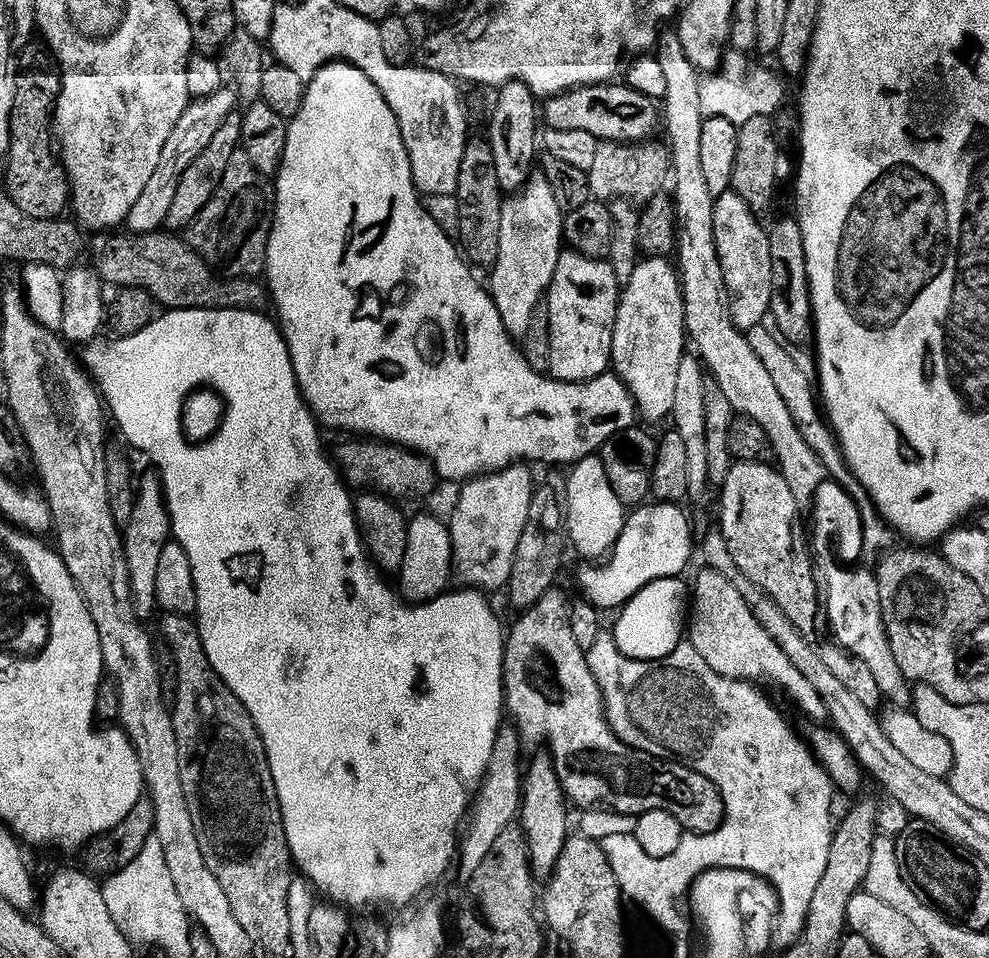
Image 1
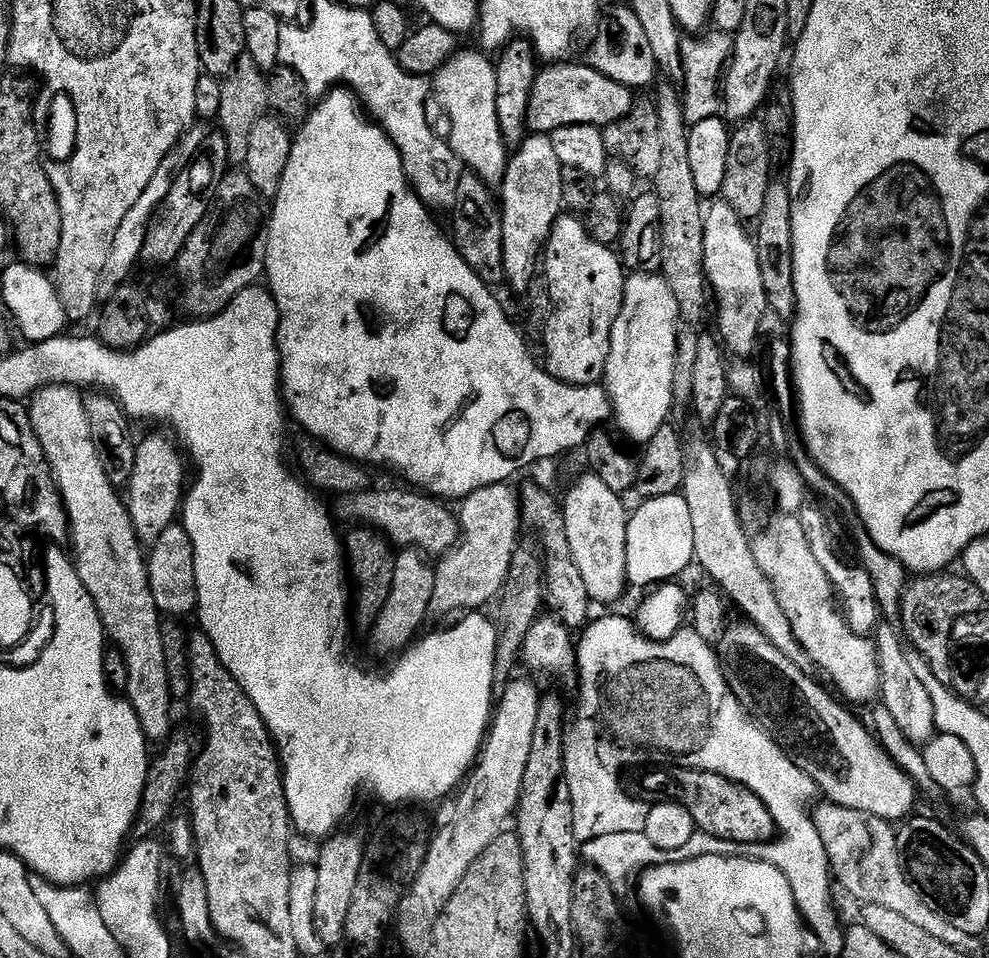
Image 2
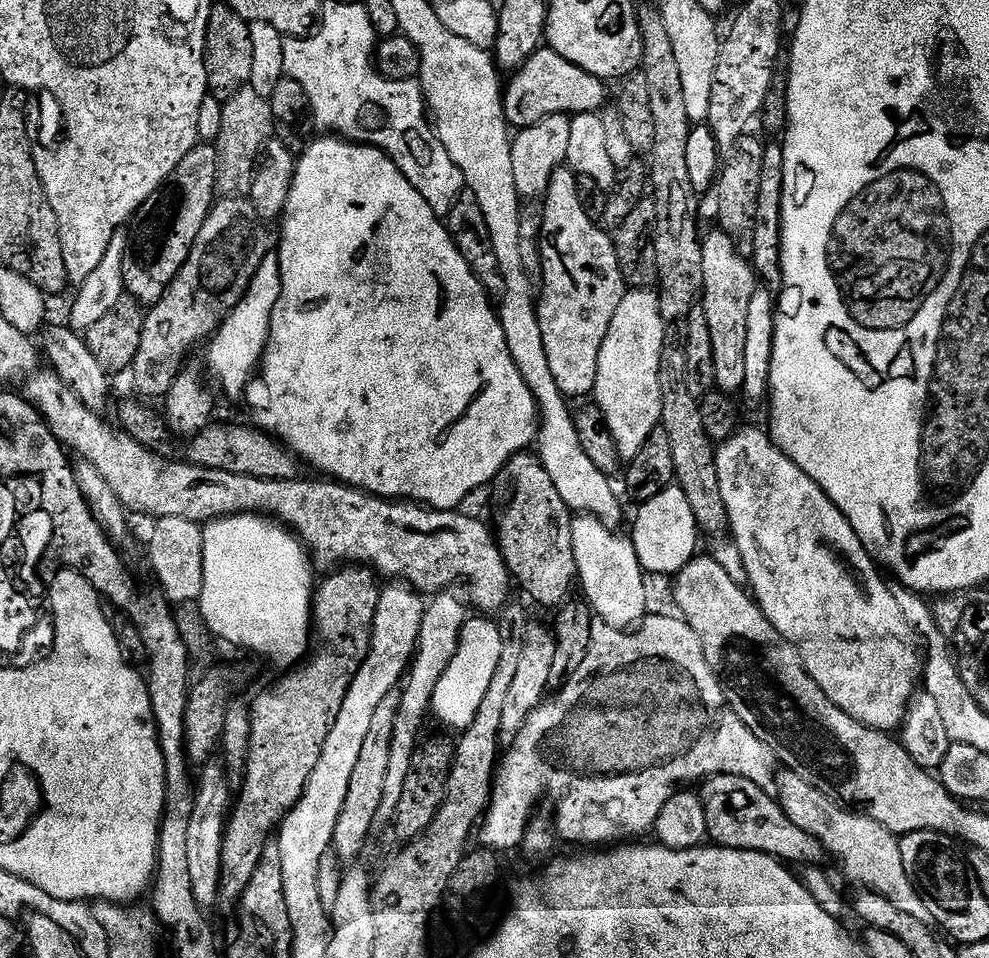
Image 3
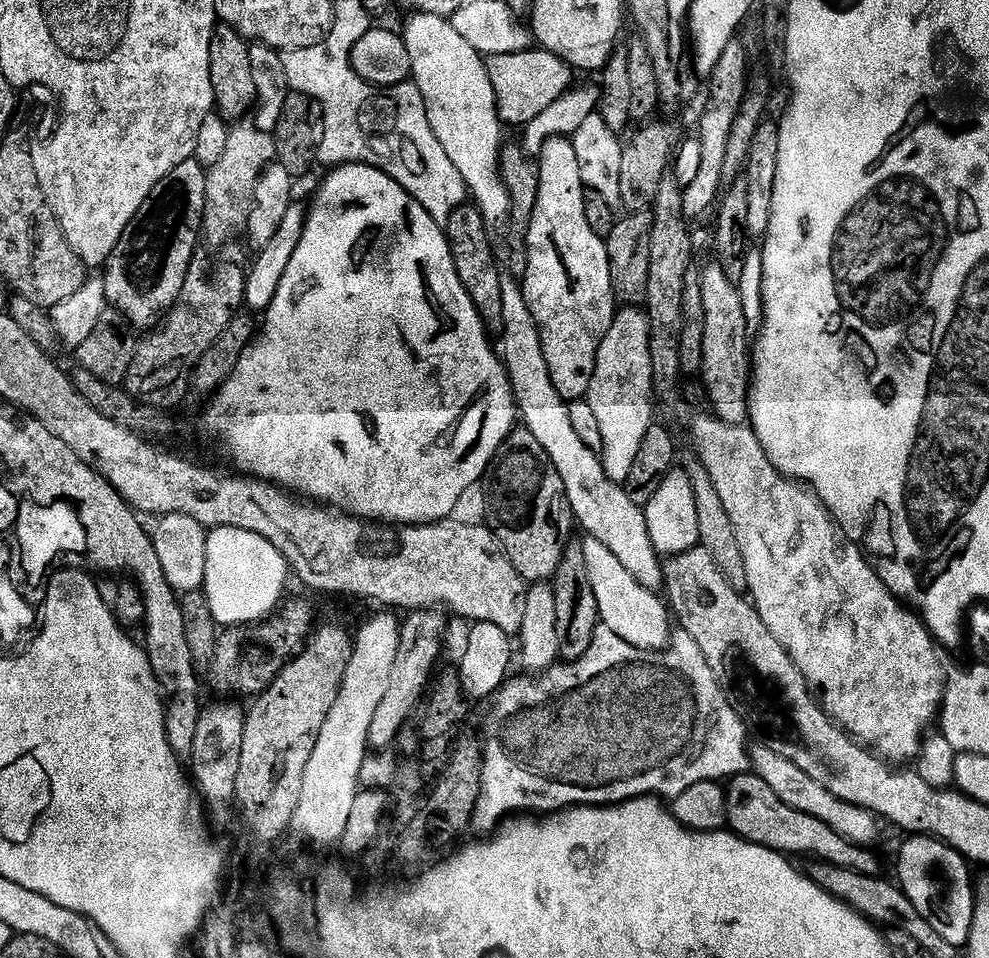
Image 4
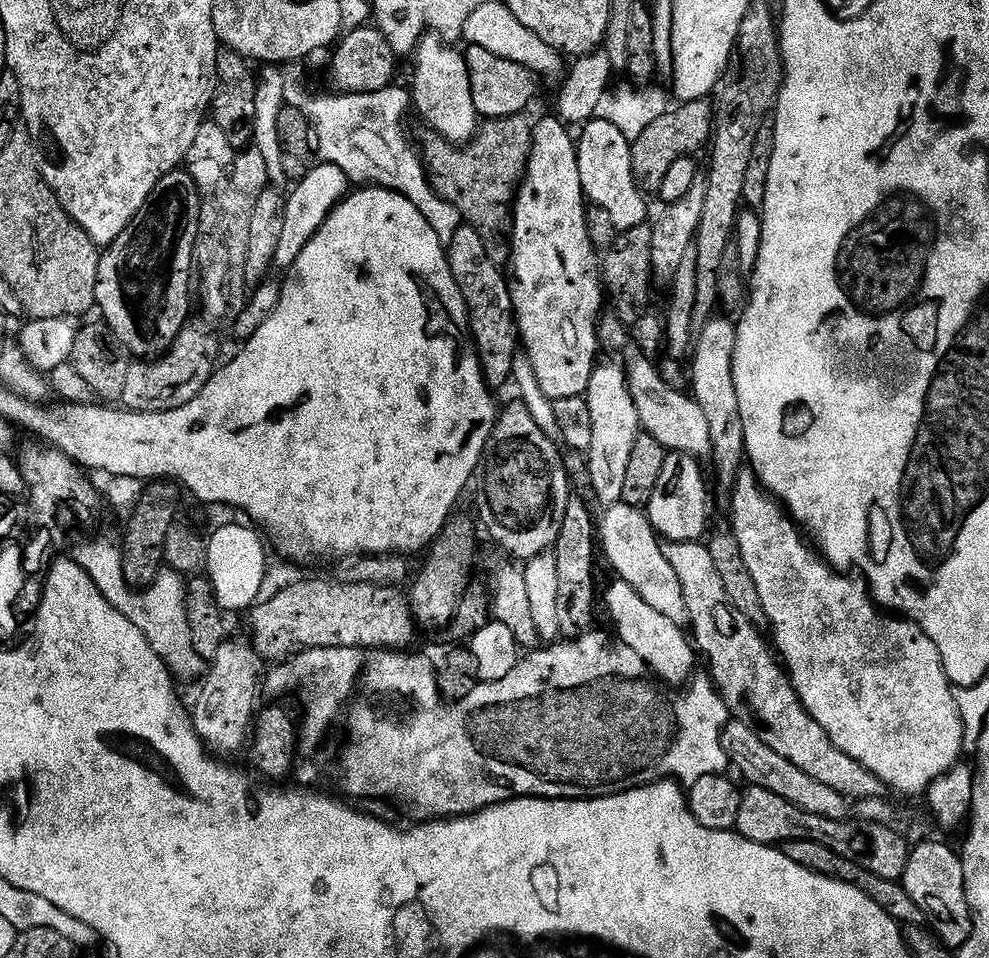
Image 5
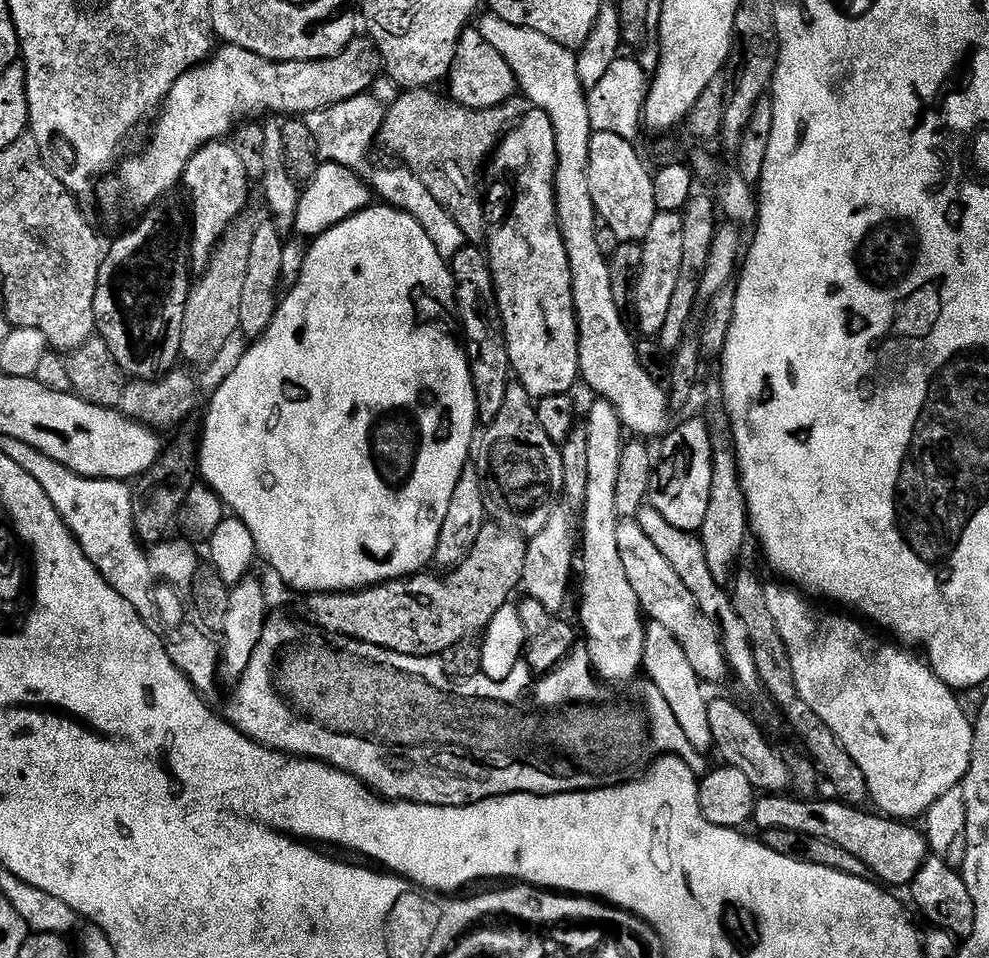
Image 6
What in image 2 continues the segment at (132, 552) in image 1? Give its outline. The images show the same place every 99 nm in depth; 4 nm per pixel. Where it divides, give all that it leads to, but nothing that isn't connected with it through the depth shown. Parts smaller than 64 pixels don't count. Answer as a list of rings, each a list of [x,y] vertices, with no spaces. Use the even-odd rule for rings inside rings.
[[[150,434],[137,443],[134,470],[132,470],[132,476],[126,487],[128,513],[131,516],[131,521],[134,522],[135,534],[141,545],[144,546],[154,545],[162,532],[175,523],[183,503],[186,490],[186,480],[184,484],[184,464],[186,468],[186,462],[177,445],[170,438],[169,440],[162,434]]]

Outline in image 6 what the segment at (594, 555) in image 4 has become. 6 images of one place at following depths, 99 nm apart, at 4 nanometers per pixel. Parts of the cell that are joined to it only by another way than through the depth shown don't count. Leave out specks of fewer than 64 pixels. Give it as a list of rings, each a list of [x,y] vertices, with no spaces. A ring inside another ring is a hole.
[[[649,623],[645,627],[643,671],[647,679],[652,680],[658,690],[662,690],[662,698],[666,698],[666,703],[670,706],[678,726],[682,726],[682,734],[686,734],[690,746],[694,746],[699,752],[707,753],[713,747],[708,717],[709,697],[704,696],[705,685],[694,666],[690,666],[682,646],[678,646],[678,638],[674,638],[674,634],[666,630],[666,626]]]

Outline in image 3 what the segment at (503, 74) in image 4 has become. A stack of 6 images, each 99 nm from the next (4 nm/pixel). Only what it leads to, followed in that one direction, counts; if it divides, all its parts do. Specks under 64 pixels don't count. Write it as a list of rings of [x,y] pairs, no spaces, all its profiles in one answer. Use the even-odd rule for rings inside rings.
[[[541,46],[507,81],[504,92],[504,117],[513,129],[533,128],[540,120],[571,118],[587,112],[599,113],[608,100],[605,81],[586,74],[584,70],[566,62],[556,51]]]

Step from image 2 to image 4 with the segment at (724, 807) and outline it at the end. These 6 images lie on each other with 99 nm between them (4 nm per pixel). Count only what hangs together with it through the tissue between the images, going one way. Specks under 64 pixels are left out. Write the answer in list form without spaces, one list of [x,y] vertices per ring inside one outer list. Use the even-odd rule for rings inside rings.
[[[745,774],[735,777],[727,785],[726,795],[728,798],[726,824],[741,840],[768,848],[772,852],[787,854],[792,858],[804,856],[803,858],[824,860],[827,864],[855,872],[864,872],[867,876],[877,875],[881,871],[880,864],[876,861],[872,850],[849,843],[848,840],[841,838],[837,832],[830,830],[828,826],[818,822],[813,816],[807,816],[786,806],[778,798],[778,794],[774,794],[774,790],[770,790],[770,786],[762,782],[760,776]]]

